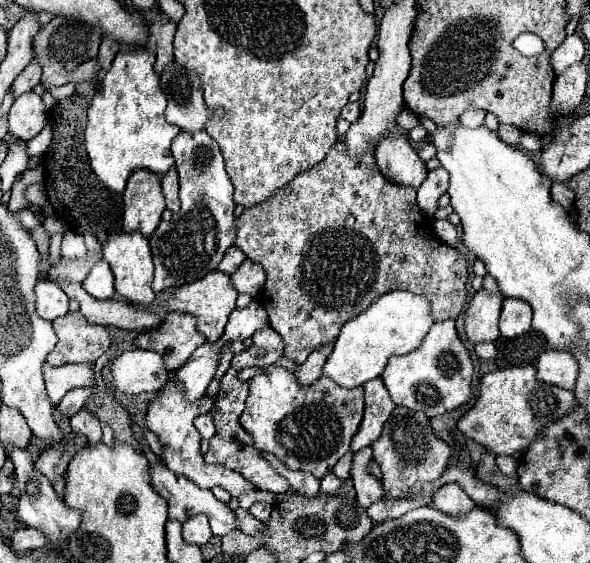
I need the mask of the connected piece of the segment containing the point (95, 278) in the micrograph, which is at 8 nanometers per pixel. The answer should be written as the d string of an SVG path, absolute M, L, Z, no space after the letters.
M100 259L88 273L88 277L82 281L82 287L86 293L90 293L96 299L112 299L114 297L114 275L104 259Z

